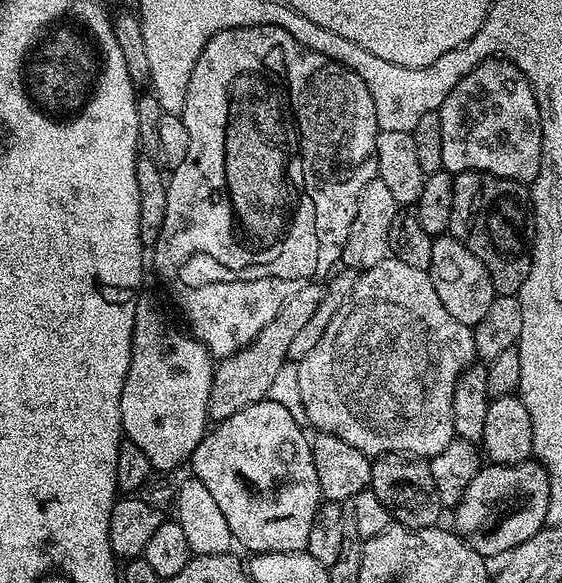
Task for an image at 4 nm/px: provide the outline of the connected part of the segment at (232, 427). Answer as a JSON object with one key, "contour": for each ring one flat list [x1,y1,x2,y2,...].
{"contour":[[269,398,256,402,252,406,244,406,244,410,236,410,236,414,232,414,232,418,224,418,217,421,207,431,206,437,200,442,200,446,196,446,196,450,190,455,188,468,192,476,204,483,205,488,209,489,214,501,220,506,221,513,224,514,225,521,234,535,235,541,239,545,241,543,247,548,247,553,257,554,260,552,304,552,308,546,308,534,312,530,312,518,316,518,316,510,319,504,323,503,322,491,320,490,320,482,316,478,316,466,314,465,314,449,311,441,306,440,303,425,296,422,296,418,292,418,292,414,288,414,288,410,284,410,284,406,279,406,277,402,272,402]]}

